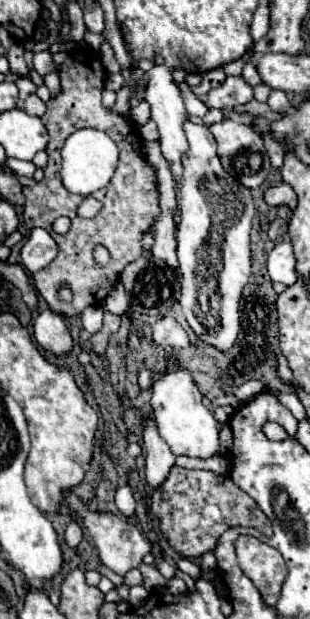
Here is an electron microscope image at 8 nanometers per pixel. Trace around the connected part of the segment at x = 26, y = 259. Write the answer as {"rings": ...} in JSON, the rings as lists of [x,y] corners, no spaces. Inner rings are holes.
{"rings":[[[33,228],[27,242],[21,248],[21,266],[25,266],[31,274],[35,274],[45,266],[49,266],[55,260],[57,252],[59,248],[57,242],[51,238],[51,234],[43,228]]]}

